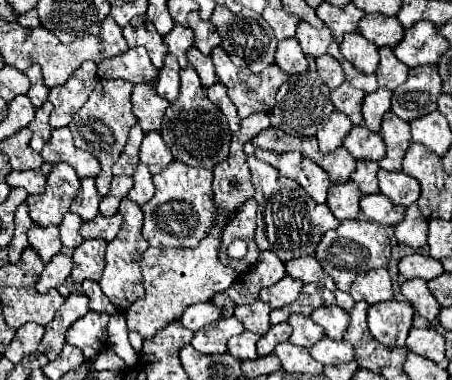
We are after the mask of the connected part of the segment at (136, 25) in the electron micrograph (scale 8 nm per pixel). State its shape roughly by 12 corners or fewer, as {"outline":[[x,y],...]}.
{"outline":[[145,17],[123,29],[129,47],[143,45],[161,69],[169,53],[163,37]]}

